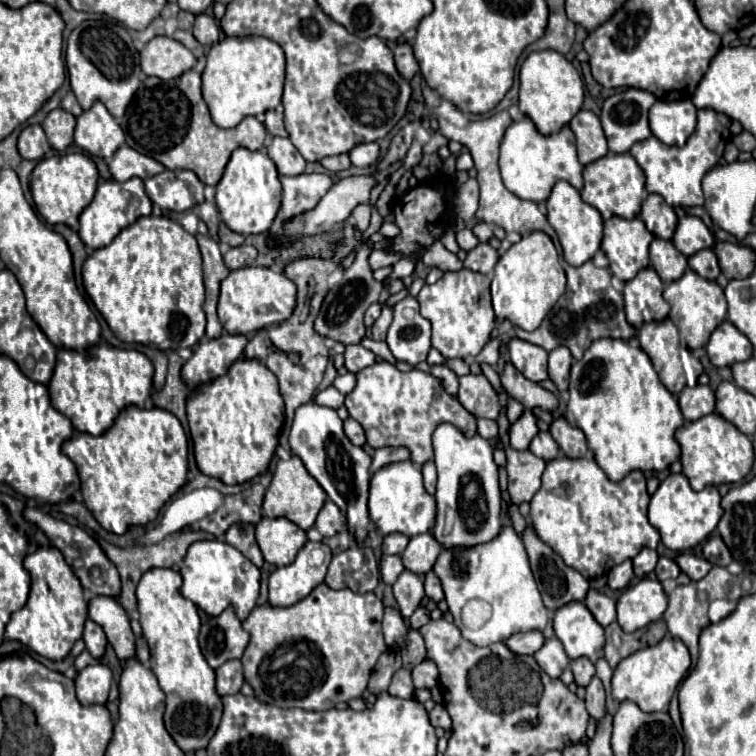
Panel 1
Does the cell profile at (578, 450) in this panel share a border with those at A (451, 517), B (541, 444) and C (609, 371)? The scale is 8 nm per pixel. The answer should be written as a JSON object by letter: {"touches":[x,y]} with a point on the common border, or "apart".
{"A":"apart","B":{"touches":[556,442]},"C":{"touches":[580,430]}}

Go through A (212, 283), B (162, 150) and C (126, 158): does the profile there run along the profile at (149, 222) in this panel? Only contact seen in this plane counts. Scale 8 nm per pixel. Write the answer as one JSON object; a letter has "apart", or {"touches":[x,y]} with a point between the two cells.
{"A":{"touches":[203,284]},"B":"apart","C":"apart"}

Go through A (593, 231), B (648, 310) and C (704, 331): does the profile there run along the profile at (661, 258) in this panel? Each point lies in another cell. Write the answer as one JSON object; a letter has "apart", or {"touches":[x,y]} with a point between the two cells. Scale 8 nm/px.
{"A":"apart","B":{"touches":[657,274]},"C":{"touches":[677,278]}}

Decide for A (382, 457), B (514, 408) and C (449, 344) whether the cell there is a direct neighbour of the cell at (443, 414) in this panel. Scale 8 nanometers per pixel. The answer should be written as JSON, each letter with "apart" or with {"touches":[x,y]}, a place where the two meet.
{"A":{"touches":[397,446]},"B":"apart","C":"apart"}

